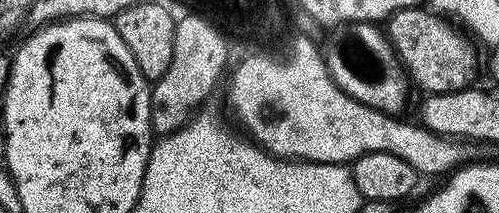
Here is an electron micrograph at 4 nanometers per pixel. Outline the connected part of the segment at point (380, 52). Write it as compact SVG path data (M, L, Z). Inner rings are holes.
M372 23L367 28L359 29L357 36L342 36L339 39L330 42L324 48L323 54L325 64L329 70L329 75L335 81L335 85L339 85L339 89L343 89L343 93L347 93L353 99L359 100L363 105L374 107L380 111L385 111L389 115L397 115L405 107L405 102L409 99L409 91L411 92L411 80L401 66L401 60L398 59L396 51L389 43L388 34L374 34L371 29ZM357 49L369 51L375 55L378 63L381 65L383 75L369 79L359 73L347 60L349 54L353 55Z

